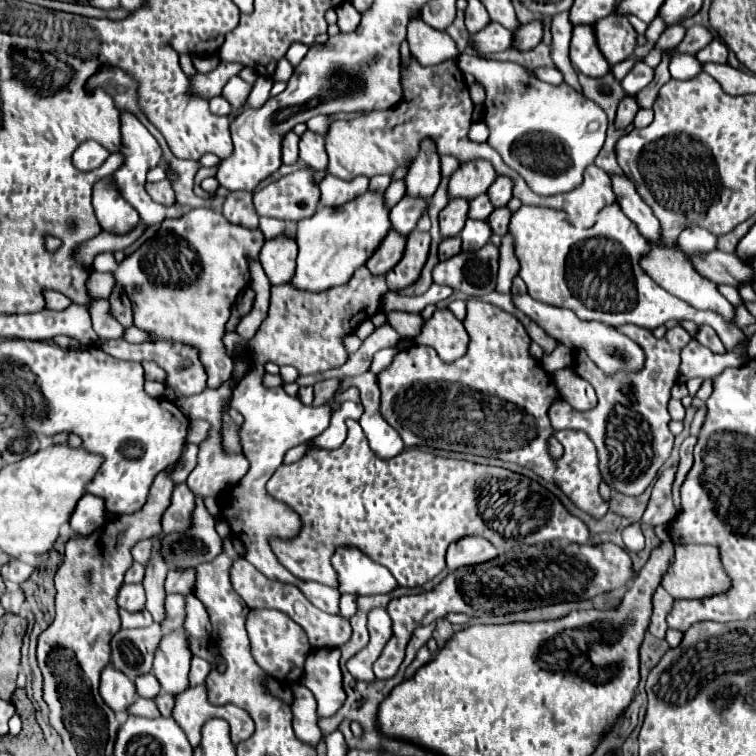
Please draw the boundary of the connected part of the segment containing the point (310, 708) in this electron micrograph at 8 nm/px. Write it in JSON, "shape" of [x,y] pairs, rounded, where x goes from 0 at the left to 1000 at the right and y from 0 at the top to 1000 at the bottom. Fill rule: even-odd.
{"shape":[[[385,905],[385,913],[390,918],[390,929],[385,934],[388,939],[388,963],[398,981],[406,987],[419,987],[425,979],[425,966],[419,960],[419,929],[417,921],[398,905]]]}

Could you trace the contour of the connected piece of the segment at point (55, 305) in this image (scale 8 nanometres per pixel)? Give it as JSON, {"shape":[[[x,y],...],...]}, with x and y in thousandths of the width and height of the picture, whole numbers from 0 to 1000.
{"shape":[[[57,384],[57,394],[60,394],[60,407],[67,407],[67,410],[86,410],[91,405],[91,394],[83,392],[81,386],[73,386],[73,384]]]}

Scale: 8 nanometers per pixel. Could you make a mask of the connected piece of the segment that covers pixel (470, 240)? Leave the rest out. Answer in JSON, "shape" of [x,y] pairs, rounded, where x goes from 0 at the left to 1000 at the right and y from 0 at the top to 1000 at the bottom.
{"shape":[[[620,291],[615,296],[615,302],[610,304],[610,315],[612,315],[612,331],[634,331],[639,328],[647,317],[649,317],[649,299],[644,291]]]}

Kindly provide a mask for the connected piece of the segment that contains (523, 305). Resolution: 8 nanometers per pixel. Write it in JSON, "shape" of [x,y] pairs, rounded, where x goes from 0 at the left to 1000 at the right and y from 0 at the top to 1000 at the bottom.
{"shape":[[[679,389],[679,402],[684,410],[689,410],[692,415],[697,415],[702,423],[708,423],[724,442],[729,442],[737,452],[747,455],[750,460],[771,460],[776,466],[776,471],[800,492],[800,495],[811,495],[816,489],[827,489],[827,492],[840,492],[851,484],[853,479],[853,468],[851,463],[832,450],[829,444],[824,444],[821,439],[795,429],[795,426],[771,426],[766,423],[755,410],[750,407],[734,407],[734,405],[724,405],[718,399],[705,397],[697,389]]]}

